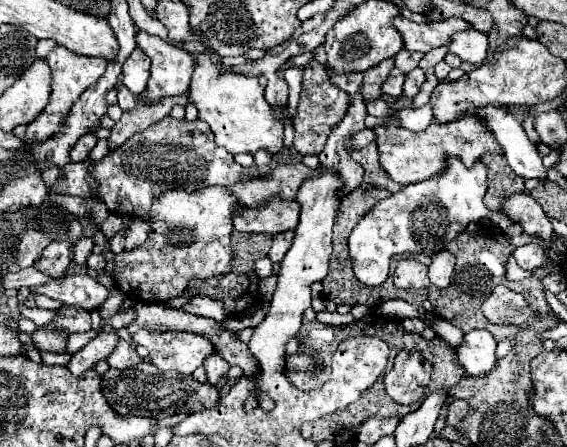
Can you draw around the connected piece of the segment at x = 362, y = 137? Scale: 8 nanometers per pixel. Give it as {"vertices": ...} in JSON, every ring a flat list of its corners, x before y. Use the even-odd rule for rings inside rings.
{"vertices":[[363,130,363,132,357,132,353,134,353,138,347,142,347,150,355,148,355,150,361,150,365,144,369,144,371,140,375,140,375,132,371,130]]}

